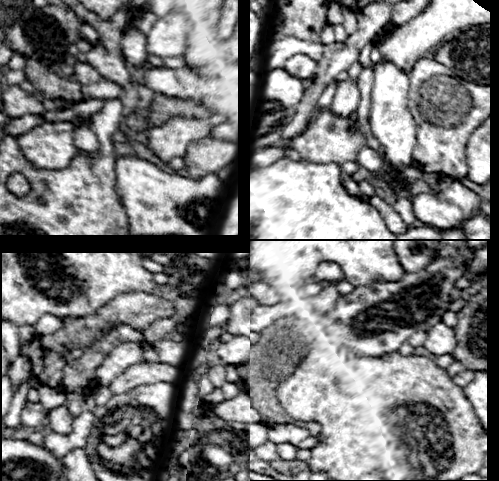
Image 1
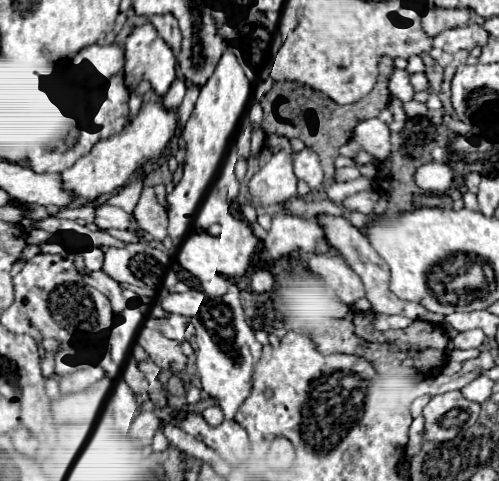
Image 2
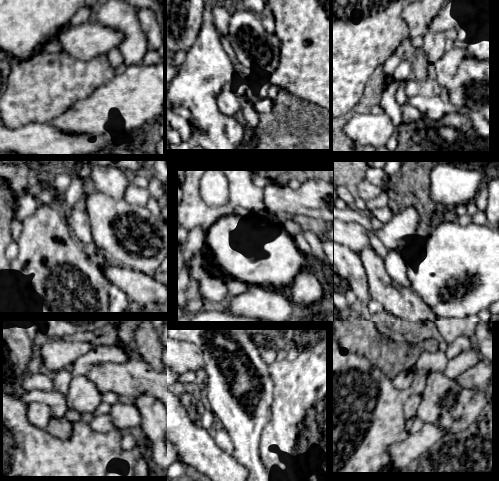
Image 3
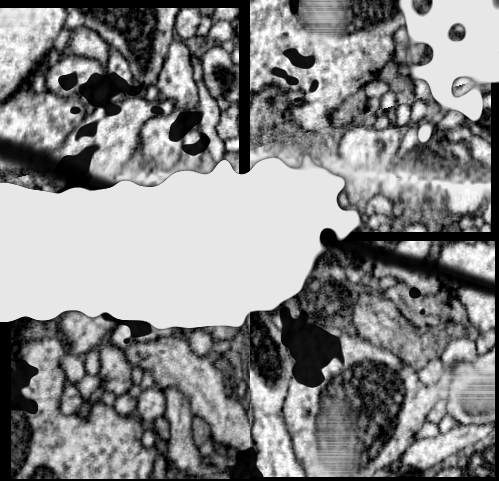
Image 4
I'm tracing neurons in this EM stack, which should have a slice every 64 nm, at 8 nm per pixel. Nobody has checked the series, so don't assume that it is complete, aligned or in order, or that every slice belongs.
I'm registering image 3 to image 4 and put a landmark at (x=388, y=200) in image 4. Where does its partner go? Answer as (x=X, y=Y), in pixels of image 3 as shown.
(x=380, y=186)

